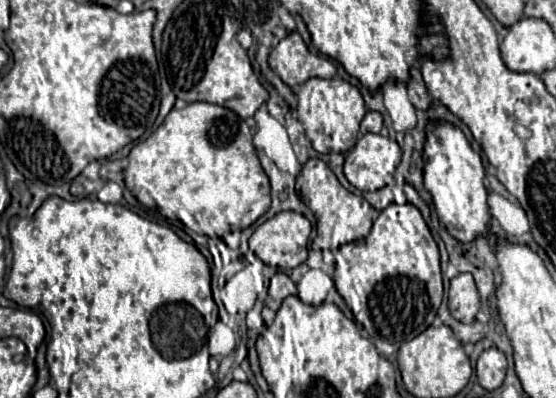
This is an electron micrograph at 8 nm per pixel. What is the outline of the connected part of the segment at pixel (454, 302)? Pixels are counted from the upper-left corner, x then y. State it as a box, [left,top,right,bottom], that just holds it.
[448,273,480,323]

